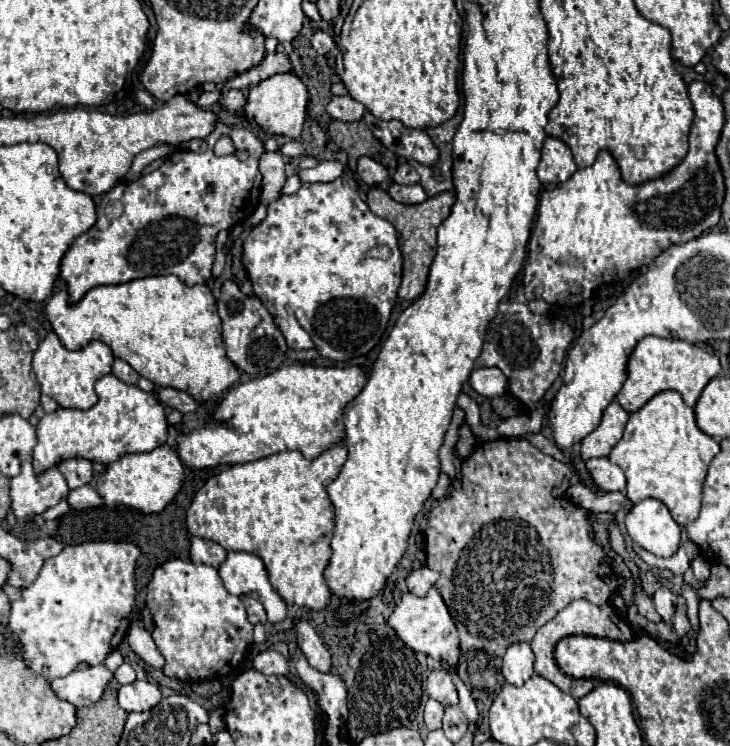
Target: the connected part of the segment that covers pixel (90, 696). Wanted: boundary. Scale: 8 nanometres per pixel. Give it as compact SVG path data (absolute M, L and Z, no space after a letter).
M99 664L75 670L65 678L55 678L51 682L51 688L61 700L67 700L81 708L99 702L111 678L113 678L111 670L105 664Z

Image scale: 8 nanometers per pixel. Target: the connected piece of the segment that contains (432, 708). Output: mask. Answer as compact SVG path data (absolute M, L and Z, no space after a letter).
M429 698L427 704L425 704L425 724L429 730L435 730L435 728L441 728L441 718L443 718L443 706Z

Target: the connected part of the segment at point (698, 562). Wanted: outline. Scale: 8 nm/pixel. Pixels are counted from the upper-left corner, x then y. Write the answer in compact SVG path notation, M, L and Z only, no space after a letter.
M701 554L697 556L697 558L693 560L691 568L695 578L697 578L697 582L699 582L699 584L705 584L710 576L710 563L705 557Z

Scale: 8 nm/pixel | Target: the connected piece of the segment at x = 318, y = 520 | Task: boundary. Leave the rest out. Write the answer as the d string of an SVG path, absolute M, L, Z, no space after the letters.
M345 444L327 448L315 460L303 460L301 452L279 452L255 462L231 466L217 476L211 476L195 494L187 510L187 530L195 536L213 540L225 550L257 554L269 572L271 586L289 604L305 606L309 610L323 610L331 600L331 590L325 582L325 568L331 560L331 536L335 528L335 510L327 494L327 484L333 482L347 460Z

